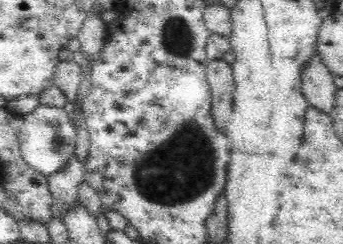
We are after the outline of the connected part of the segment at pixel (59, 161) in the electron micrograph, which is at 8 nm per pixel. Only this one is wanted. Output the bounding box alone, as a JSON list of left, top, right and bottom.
[19,105,77,177]

